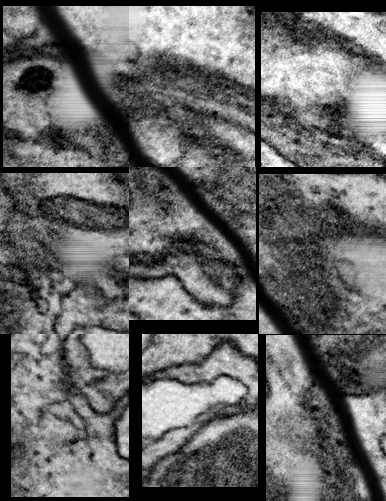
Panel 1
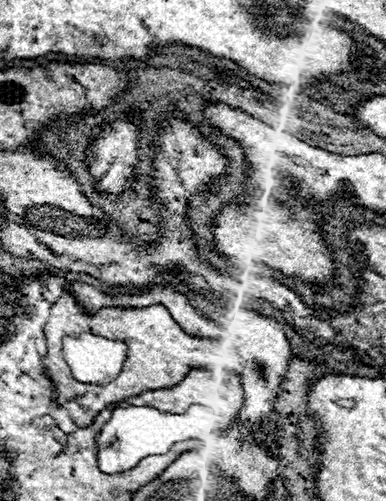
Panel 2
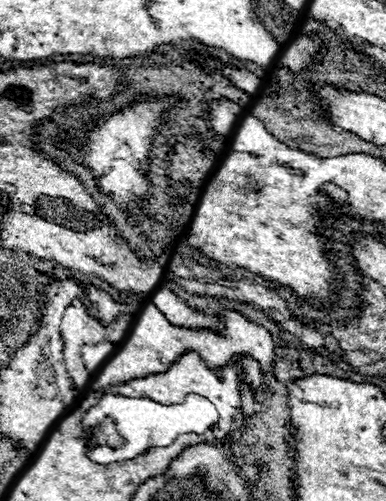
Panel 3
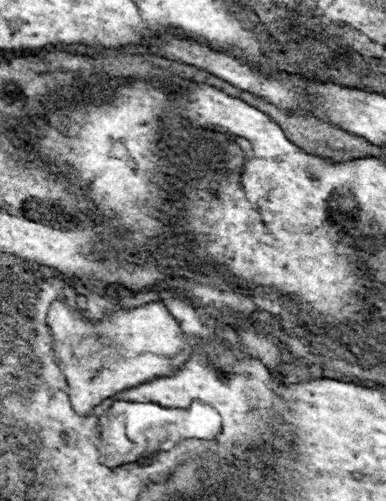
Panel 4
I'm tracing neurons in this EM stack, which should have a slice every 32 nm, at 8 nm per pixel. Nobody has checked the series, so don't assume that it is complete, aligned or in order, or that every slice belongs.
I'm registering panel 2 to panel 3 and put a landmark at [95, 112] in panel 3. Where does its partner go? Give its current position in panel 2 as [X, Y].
[86, 114]

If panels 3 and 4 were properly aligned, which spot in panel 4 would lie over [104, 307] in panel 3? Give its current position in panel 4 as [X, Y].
[91, 299]

